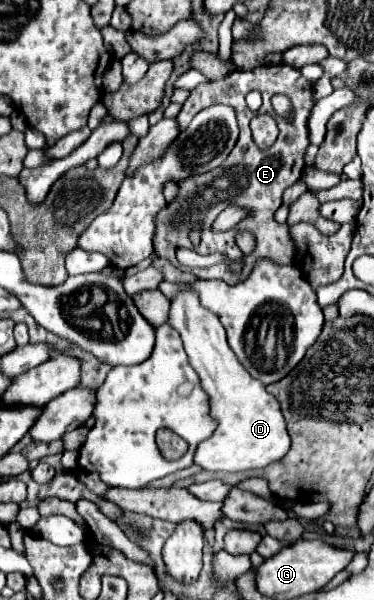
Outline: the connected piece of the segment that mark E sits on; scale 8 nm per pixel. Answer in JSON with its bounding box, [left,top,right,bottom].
[154,64,314,284]

